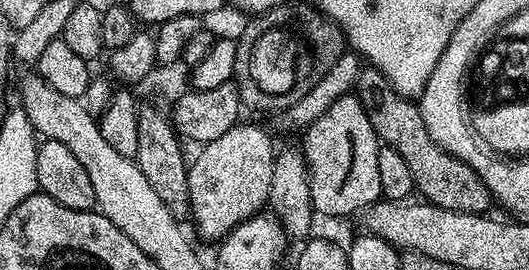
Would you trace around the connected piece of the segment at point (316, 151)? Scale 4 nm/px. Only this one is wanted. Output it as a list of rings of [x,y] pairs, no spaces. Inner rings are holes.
[[[354,93],[341,96],[337,104],[307,127],[302,138],[301,149],[311,176],[311,205],[318,213],[320,210],[331,218],[358,215],[383,198],[381,176],[377,172],[381,143],[373,124],[369,124],[365,108]]]

